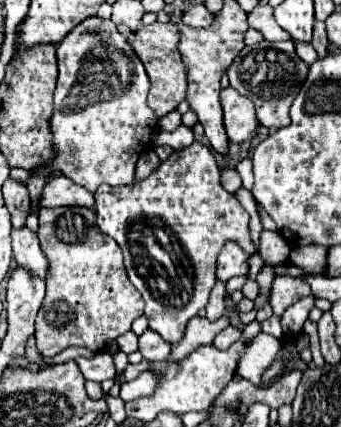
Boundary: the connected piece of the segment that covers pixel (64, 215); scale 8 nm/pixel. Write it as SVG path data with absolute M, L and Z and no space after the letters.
M85 207L41 209L37 235L41 241L41 249L49 259L47 295L39 309L37 331L35 331L39 353L43 357L53 357L67 347L85 347L89 351L99 351L97 347L105 347L107 341L127 333L131 329L133 319L143 315L145 303L125 273L119 245L97 229L95 211Z

